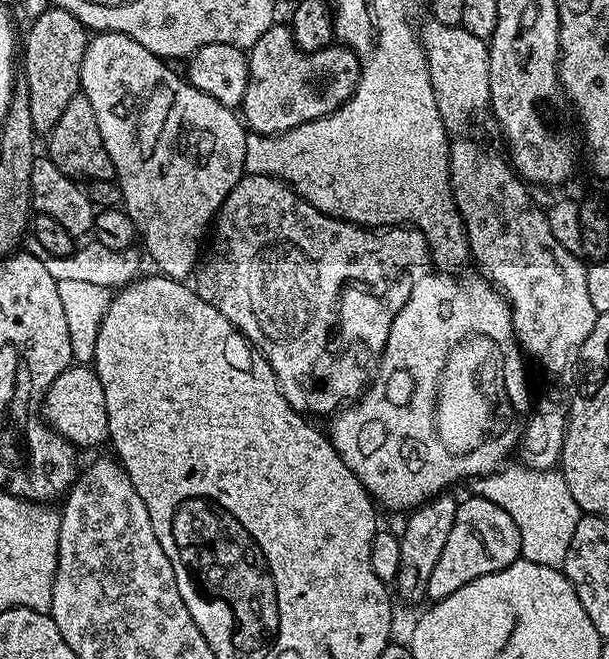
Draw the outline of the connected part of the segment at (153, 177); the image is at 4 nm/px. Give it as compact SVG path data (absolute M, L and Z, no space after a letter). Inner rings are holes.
M97 32L89 39L86 52L80 63L80 92L90 102L90 107L94 109L94 122L98 122L98 134L102 134L106 154L110 154L110 162L116 168L115 179L120 185L122 208L133 222L135 231L138 233L139 243L142 245L147 259L149 261L152 259L160 267L157 269L163 275L172 280L184 282L193 275L194 269L201 259L202 244L200 248L200 239L204 236L204 230L207 226L209 229L210 223L224 205L230 190L234 190L234 186L239 182L241 176L245 175L244 158L249 133L246 131L241 117L233 109L222 106L222 102L210 98L210 94L202 94L202 90L189 84L181 73L179 76L171 67L175 68L171 63L165 62L150 50L146 50L146 46L142 46L142 42L134 42L132 36L127 36L121 32Z

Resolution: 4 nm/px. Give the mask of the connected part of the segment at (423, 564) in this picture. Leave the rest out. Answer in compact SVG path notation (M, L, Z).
M452 494L436 496L433 500L428 500L415 509L407 517L409 520L405 522L404 529L399 529L402 558L394 581L394 592L397 597L400 595L408 604L416 604L420 599L423 601L427 597L430 573L434 571L434 565L438 562L438 554L442 554L442 550L446 546L450 526L454 526L457 503L457 497L452 497Z

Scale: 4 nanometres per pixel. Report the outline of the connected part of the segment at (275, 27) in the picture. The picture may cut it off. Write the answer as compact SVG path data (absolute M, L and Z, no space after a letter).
M273 22L265 28L247 53L248 81L242 120L257 136L281 136L291 128L338 111L354 94L360 77L362 61L353 49L333 42L327 48L306 52L296 47L291 27L280 23Z

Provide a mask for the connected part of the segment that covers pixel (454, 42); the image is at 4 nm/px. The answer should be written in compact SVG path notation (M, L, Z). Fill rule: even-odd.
M431 18L425 20L424 29L421 27L418 35L426 54L438 114L442 114L445 128L464 128L471 122L472 112L489 103L490 54L487 43L482 38L474 38L474 34L465 28L444 26Z

